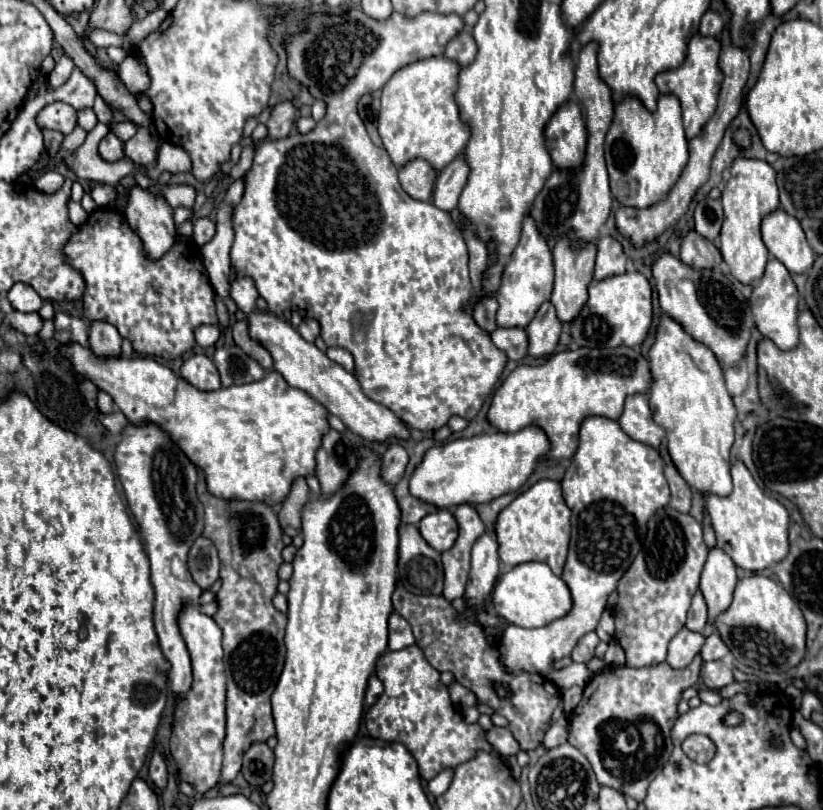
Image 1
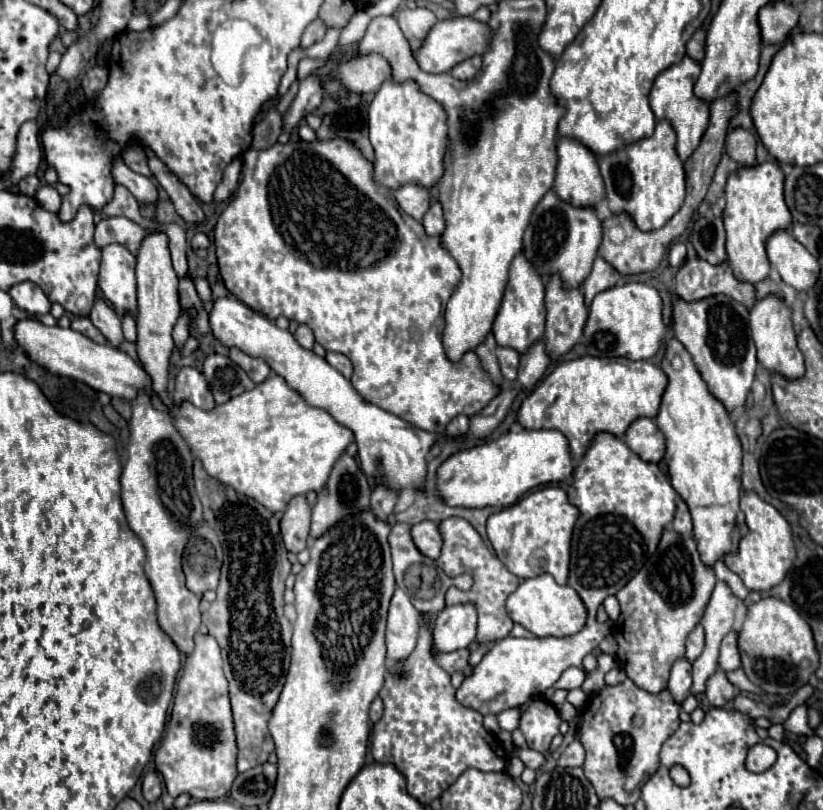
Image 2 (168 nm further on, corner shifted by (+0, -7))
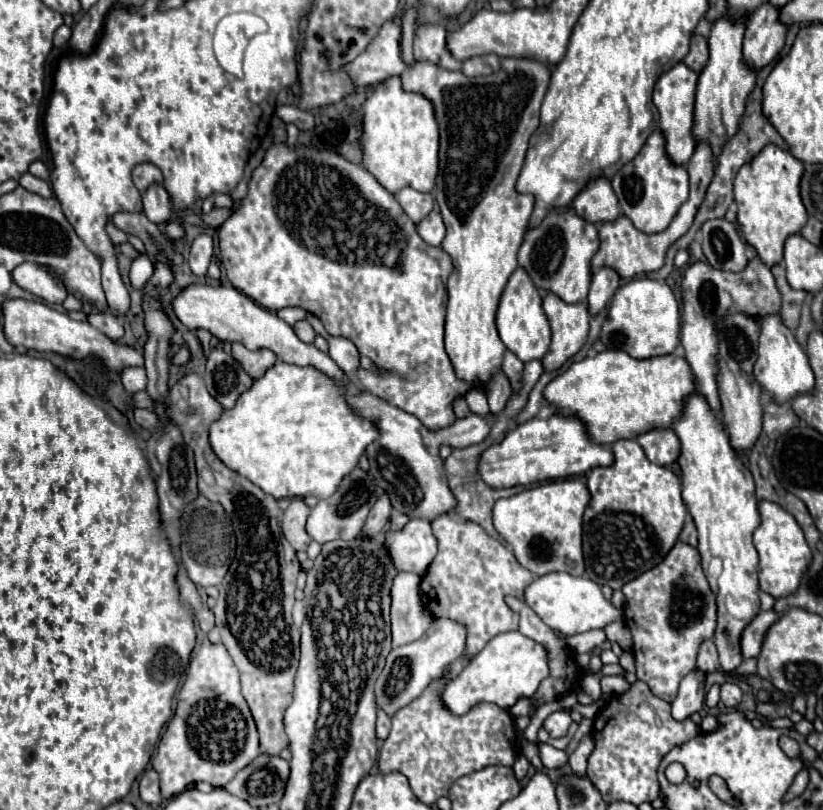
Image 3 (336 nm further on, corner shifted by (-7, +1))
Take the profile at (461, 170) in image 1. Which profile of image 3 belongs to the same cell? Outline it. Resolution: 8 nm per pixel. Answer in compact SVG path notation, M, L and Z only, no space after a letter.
M437 207L431 211L431 215L427 215L427 219L423 219L423 223L417 225L417 231L429 245L441 245L445 237L445 223Z

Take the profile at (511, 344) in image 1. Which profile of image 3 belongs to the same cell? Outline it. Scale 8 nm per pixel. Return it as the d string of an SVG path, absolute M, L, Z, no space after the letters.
M507 349L505 355L503 355L503 365L501 365L501 369L503 369L505 375L509 377L511 387L519 389L519 385L521 385L521 373L523 373L523 361L521 361L515 353L511 353L511 351Z

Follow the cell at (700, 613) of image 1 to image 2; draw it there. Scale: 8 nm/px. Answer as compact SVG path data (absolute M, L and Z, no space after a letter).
M698 625L696 631L692 631L692 635L688 635L686 659L688 659L690 663L694 663L694 661L700 657L702 649L704 649L704 629L702 629L702 625Z

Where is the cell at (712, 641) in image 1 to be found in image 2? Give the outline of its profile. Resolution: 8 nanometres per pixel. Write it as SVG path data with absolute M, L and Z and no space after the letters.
M730 631L720 645L720 667L724 671L740 669L740 651L738 651L738 631Z

